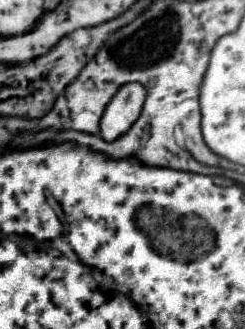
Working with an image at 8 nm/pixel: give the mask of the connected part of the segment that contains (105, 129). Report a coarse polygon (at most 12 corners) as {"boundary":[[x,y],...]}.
{"boundary":[[120,86],[108,102],[100,136],[116,140],[140,116],[146,88]]}

